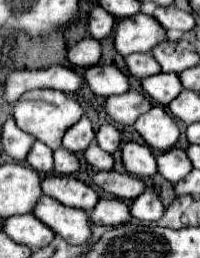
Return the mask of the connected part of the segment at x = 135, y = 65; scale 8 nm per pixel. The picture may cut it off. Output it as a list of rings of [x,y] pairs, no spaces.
[[[133,53],[125,59],[125,65],[129,75],[133,75],[135,79],[143,79],[161,71],[159,63],[153,59],[151,53]]]

